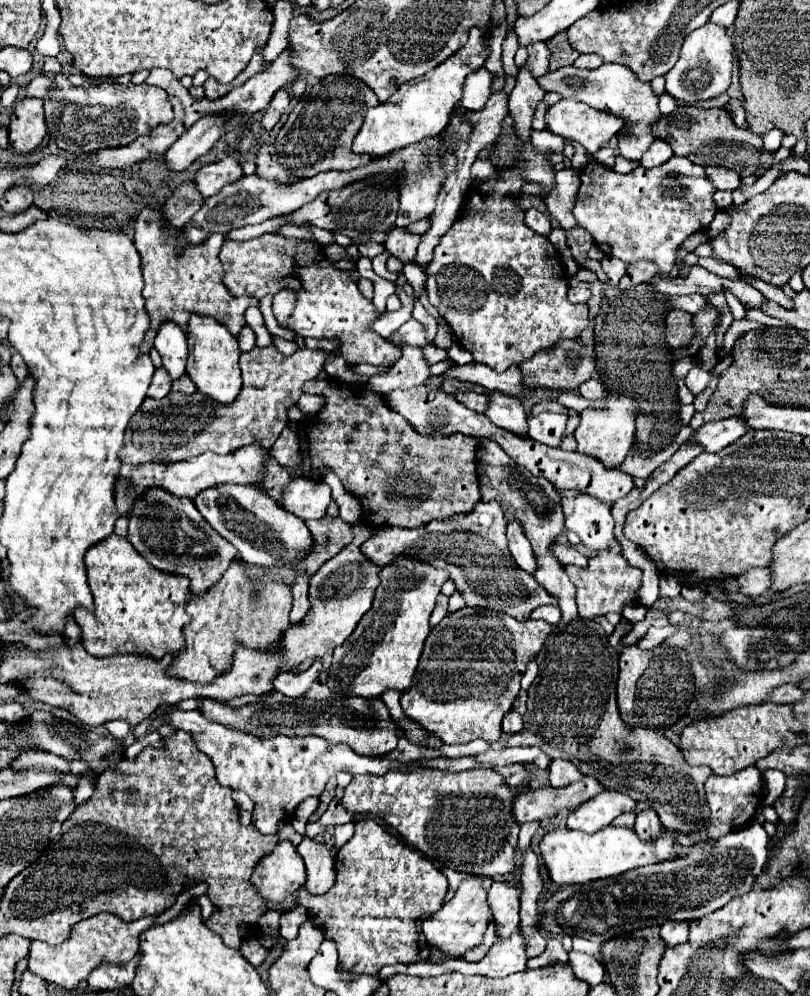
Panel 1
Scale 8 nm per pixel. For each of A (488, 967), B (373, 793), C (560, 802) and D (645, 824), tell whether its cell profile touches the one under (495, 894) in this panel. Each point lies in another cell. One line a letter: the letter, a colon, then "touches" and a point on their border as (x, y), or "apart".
A: touches (507, 938)
B: touches (484, 875)
C: apart
D: apart

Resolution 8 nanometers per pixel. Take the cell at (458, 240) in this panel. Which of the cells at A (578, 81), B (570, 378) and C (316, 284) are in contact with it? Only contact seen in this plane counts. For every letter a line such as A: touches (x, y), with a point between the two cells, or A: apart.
A: apart
B: touches (546, 348)
C: apart

